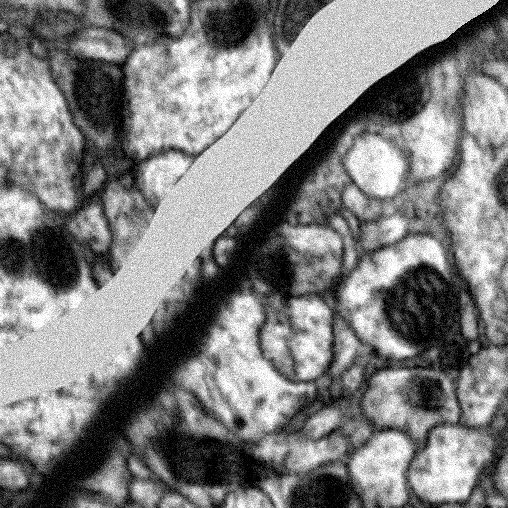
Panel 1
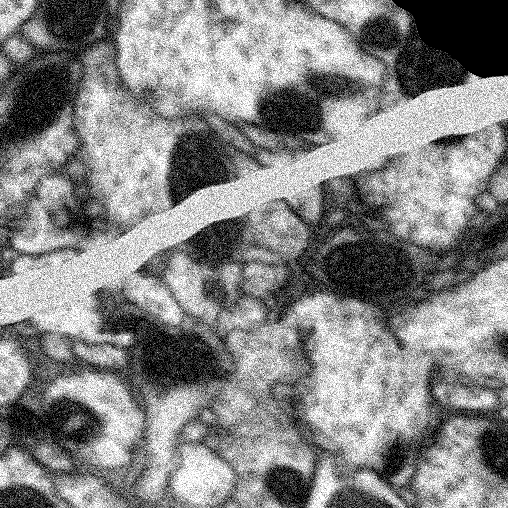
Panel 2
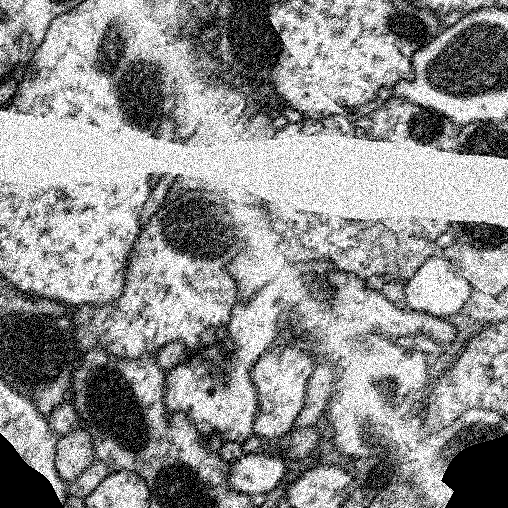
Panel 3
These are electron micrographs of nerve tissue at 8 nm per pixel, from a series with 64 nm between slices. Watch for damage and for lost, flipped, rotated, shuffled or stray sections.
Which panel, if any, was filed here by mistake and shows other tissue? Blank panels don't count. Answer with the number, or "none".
none

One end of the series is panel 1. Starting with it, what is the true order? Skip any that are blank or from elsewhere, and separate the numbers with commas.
1, 3, 2

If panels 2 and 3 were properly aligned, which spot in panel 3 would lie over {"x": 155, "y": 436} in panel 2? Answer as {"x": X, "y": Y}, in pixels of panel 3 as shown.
{"x": 399, "y": 326}

